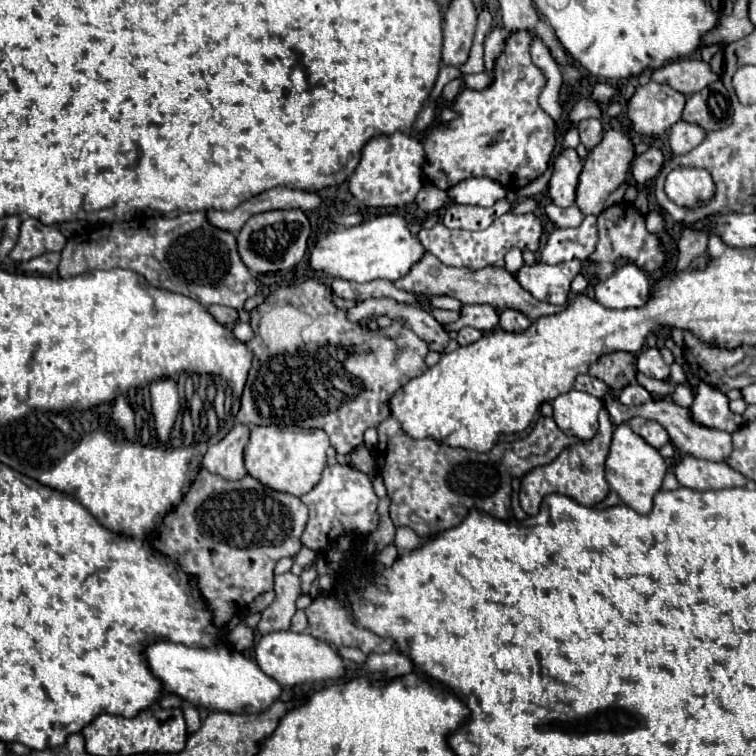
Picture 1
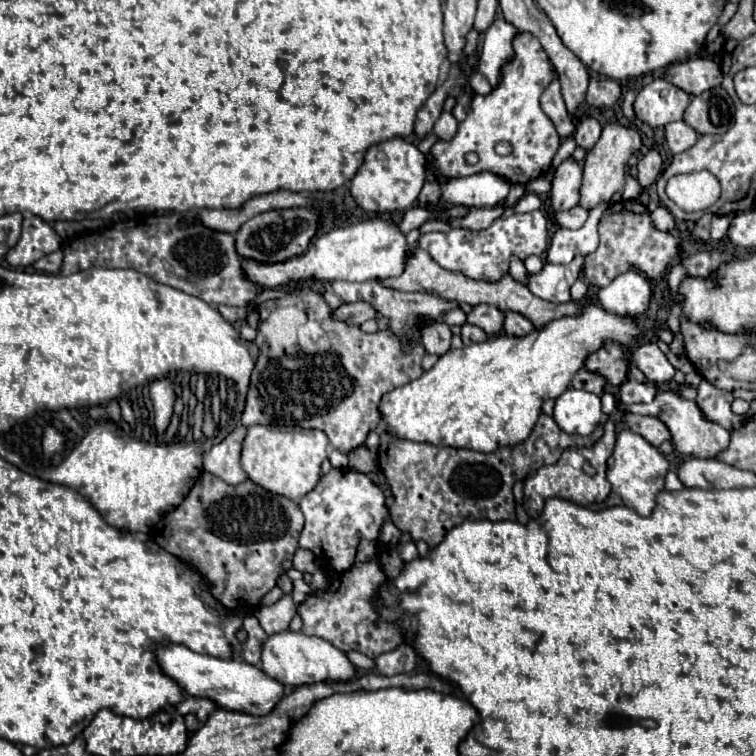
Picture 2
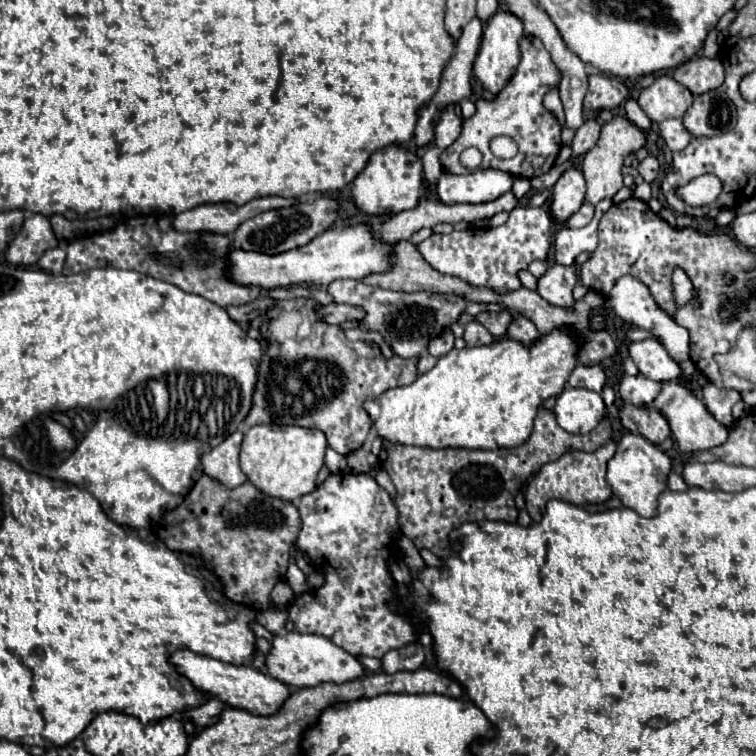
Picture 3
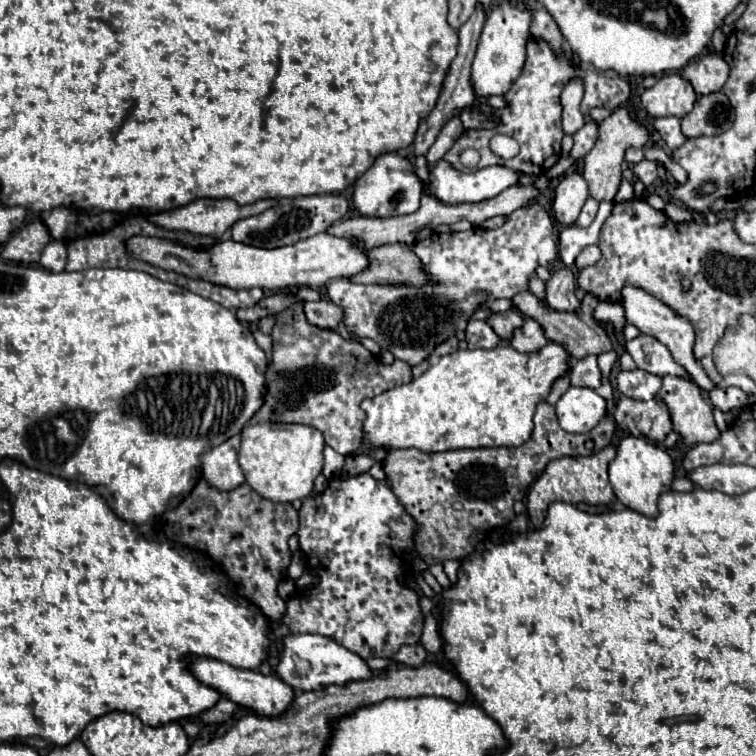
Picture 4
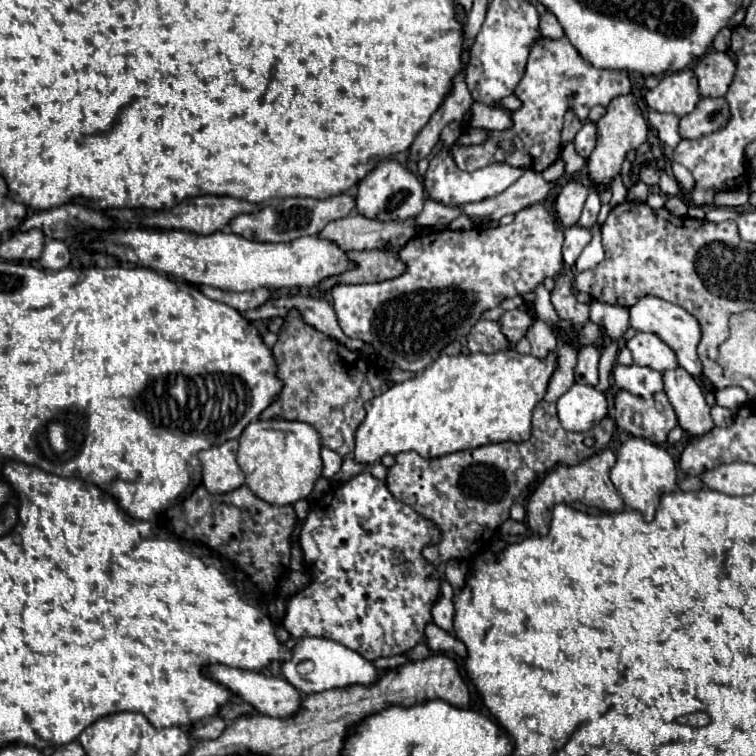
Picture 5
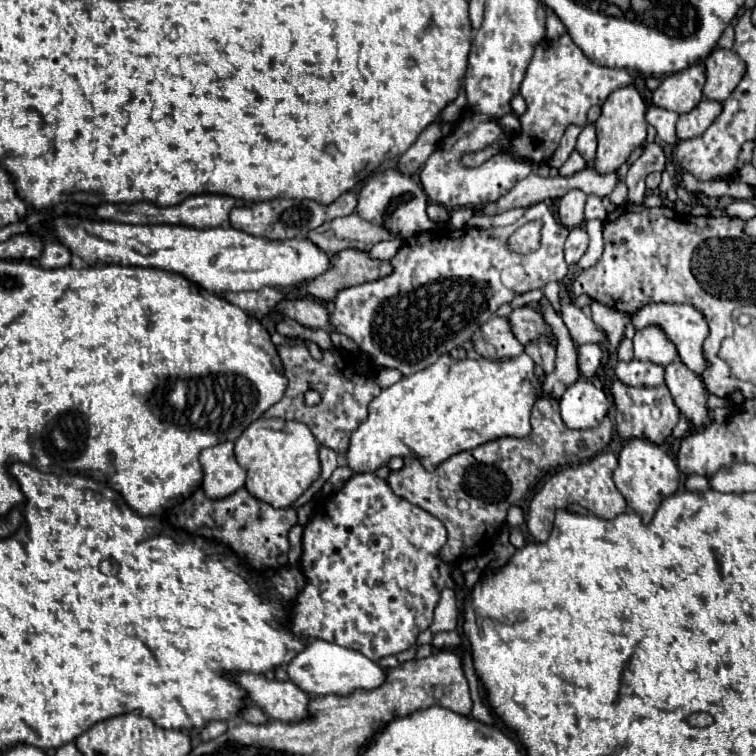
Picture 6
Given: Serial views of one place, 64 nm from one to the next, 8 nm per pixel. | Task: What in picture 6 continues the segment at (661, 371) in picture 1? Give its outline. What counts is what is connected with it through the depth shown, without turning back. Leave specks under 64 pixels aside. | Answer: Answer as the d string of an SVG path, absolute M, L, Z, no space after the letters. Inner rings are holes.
M656 326L638 330L632 338L632 344L634 344L636 360L648 360L648 362L660 364L660 366L668 366L668 364L672 364L672 360L678 360L678 352L676 352L674 344Z

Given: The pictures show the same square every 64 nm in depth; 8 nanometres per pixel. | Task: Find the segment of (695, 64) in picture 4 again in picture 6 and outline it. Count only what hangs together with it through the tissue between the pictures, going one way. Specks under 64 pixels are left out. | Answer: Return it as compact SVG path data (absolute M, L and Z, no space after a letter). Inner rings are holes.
M714 48L702 62L704 66L704 96L724 102L744 76L744 62L732 52Z

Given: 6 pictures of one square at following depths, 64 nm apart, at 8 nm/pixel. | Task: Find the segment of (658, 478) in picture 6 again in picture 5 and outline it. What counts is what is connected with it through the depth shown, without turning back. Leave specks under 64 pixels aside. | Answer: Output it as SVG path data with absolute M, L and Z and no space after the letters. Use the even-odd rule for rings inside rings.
M632 436L618 450L616 464L610 470L610 480L616 486L618 494L622 496L624 504L628 508L640 512L650 522L650 520L654 520L656 506L658 506L662 494L672 492L676 488L676 464L674 464L672 456L658 444Z

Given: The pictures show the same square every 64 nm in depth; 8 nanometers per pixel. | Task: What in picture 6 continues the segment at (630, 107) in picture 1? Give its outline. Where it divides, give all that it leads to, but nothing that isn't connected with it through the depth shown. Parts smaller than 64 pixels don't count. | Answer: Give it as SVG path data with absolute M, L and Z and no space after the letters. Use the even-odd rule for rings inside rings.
M694 64L684 72L666 76L662 84L652 92L652 104L664 110L686 114L702 100L702 86L704 68Z

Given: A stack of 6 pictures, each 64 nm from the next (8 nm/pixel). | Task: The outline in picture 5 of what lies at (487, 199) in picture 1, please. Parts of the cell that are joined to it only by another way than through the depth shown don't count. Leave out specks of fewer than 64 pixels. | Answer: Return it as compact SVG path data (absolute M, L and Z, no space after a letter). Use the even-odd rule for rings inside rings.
M442 152L436 158L430 158L430 166L428 172L424 176L424 188L428 192L428 196L442 204L448 206L462 206L462 204L470 204L470 202L480 202L492 196L498 196L500 192L504 192L510 184L514 184L520 176L524 174L524 170L520 168L512 168L504 162L496 162L496 164L488 164L486 168L480 168L476 172L462 172L456 164L454 158L450 156L450 152Z

